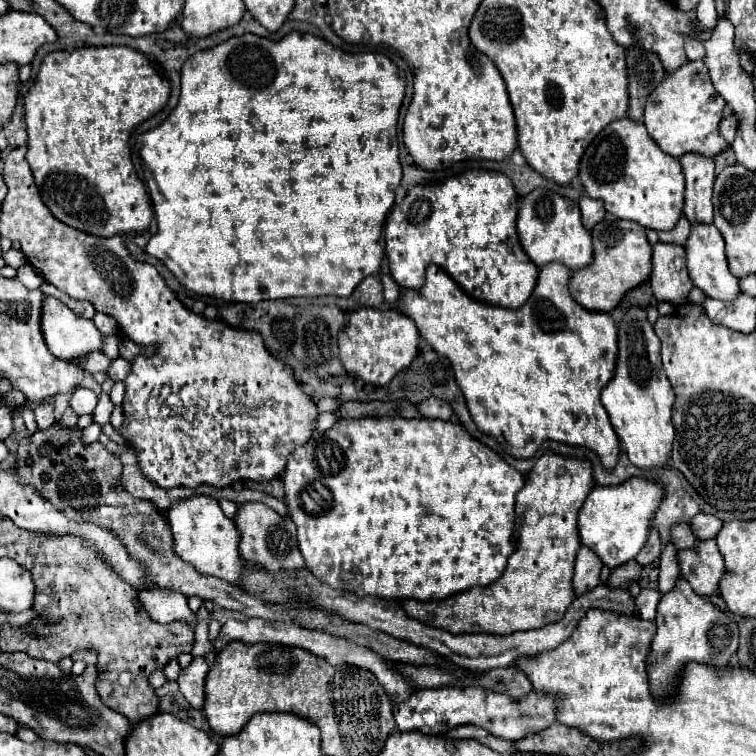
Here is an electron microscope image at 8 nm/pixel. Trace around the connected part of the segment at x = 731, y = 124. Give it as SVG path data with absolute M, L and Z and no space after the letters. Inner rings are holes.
M728 116L720 122L720 136L730 144L734 140L734 134L736 134L736 118Z

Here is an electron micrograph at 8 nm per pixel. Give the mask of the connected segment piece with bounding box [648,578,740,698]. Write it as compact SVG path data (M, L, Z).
M678 578L674 588L666 594L662 594L656 614L656 626L658 632L652 640L652 652L648 658L648 672L652 682L652 694L666 698L682 670L682 666L690 660L694 662L712 662L716 666L724 666L732 660L732 656L738 650L738 638L740 630L738 624L728 618L724 610L714 606L704 596L698 596L686 578Z

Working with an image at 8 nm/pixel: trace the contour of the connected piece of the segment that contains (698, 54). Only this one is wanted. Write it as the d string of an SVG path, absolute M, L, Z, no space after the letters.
M684 36L684 50L688 60L700 60L702 58L702 44L694 40L692 36Z

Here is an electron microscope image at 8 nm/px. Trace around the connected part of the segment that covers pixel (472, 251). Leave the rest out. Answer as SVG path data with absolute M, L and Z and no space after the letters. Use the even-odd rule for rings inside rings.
M466 170L440 184L416 184L408 188L404 200L392 208L384 224L384 250L390 274L398 286L418 288L424 282L426 266L436 264L446 270L474 300L518 308L522 302L526 302L530 290L534 290L538 268L534 262L530 262L530 258L526 258L522 246L518 246L516 214L518 196L514 192L512 180L502 172Z

